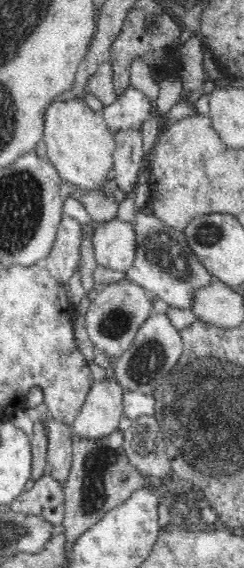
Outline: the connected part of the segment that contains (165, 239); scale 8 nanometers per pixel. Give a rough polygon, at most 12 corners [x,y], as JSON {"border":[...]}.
{"border":[[136,210],[126,277],[168,306],[190,309],[215,283],[184,232]]}

